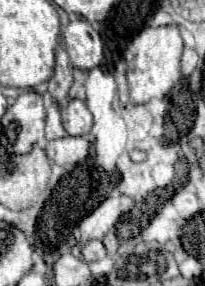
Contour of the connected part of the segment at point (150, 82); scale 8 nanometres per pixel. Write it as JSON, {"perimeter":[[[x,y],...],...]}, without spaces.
{"perimeter":[[[176,25],[170,27],[144,27],[126,47],[124,59],[128,65],[126,77],[130,85],[130,97],[134,103],[148,103],[150,99],[162,99],[180,81],[180,57],[182,57],[182,37]]]}

